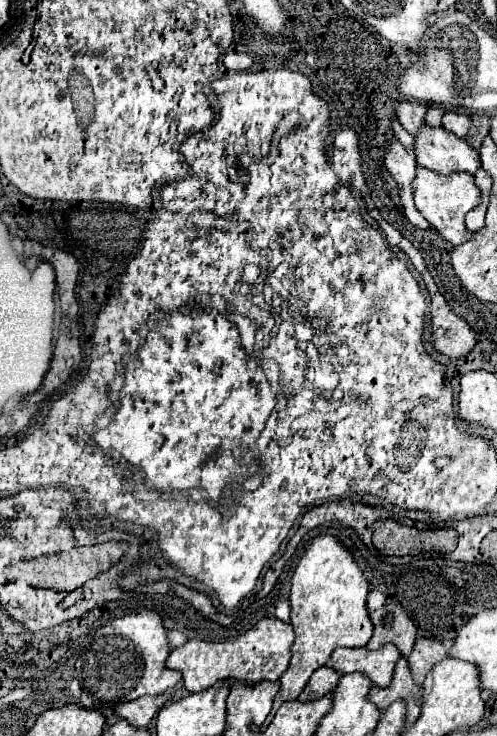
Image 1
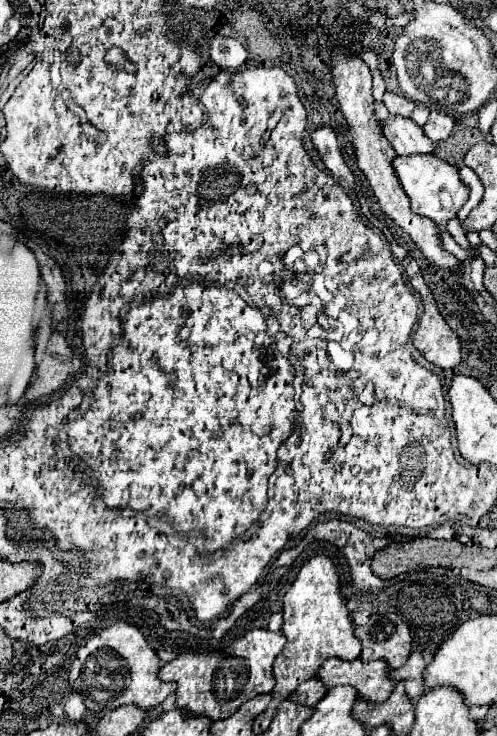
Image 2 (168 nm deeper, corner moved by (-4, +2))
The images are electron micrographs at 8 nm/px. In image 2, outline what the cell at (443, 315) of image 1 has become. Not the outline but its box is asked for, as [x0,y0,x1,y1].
[405,262,461,370]

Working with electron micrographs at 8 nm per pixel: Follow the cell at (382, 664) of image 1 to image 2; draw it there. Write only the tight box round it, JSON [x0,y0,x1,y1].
[317,658,395,704]

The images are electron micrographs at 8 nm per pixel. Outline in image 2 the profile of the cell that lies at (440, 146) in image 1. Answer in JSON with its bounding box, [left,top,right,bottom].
[383,116,433,156]

